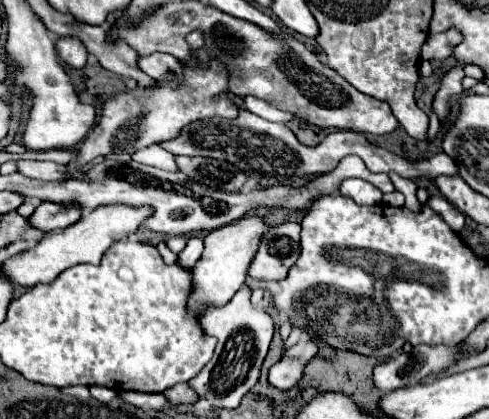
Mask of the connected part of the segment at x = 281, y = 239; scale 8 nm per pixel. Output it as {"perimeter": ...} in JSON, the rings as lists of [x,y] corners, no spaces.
{"perimeter":[[[281,223],[271,227],[259,245],[259,251],[249,267],[249,275],[265,281],[285,279],[301,251],[299,233],[299,223]]]}

